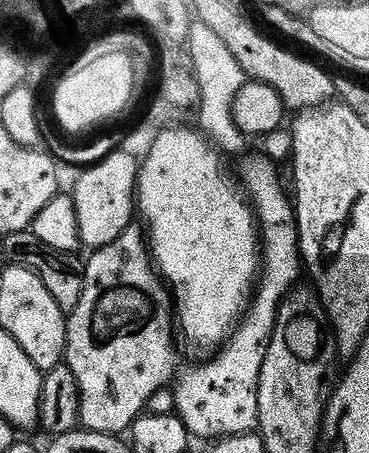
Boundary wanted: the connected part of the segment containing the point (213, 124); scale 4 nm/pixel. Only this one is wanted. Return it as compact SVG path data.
M195 20L190 23L188 50L200 88L200 102L197 111L198 127L218 151L229 156L231 154L242 155L246 151L247 136L233 124L232 109L234 95L241 89L245 81L242 68L232 60L230 52L218 35L201 21Z

